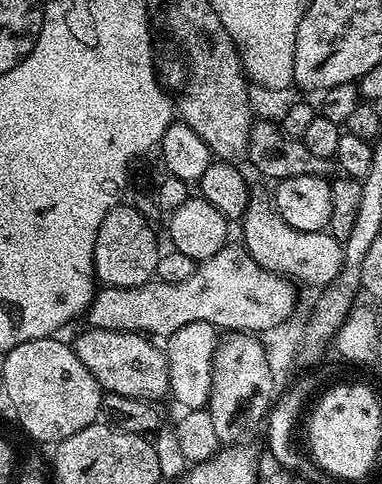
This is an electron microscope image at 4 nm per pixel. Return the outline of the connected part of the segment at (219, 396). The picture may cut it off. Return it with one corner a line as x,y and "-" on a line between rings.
233,332
224,338
217,344
212,362
211,397
206,409
213,418
221,446
237,446
247,442
250,433
267,418
276,395
276,379
257,336

